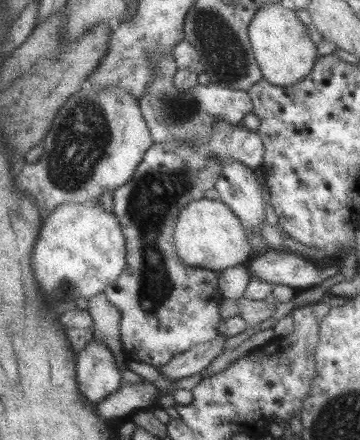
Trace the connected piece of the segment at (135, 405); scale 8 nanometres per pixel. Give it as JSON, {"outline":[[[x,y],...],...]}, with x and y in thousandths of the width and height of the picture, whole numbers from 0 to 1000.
{"outline":[[[347,870],[317,893],[264,916],[264,932],[278,955],[358,952],[378,932],[403,930],[433,911],[439,893],[439,880],[428,870]]]}

